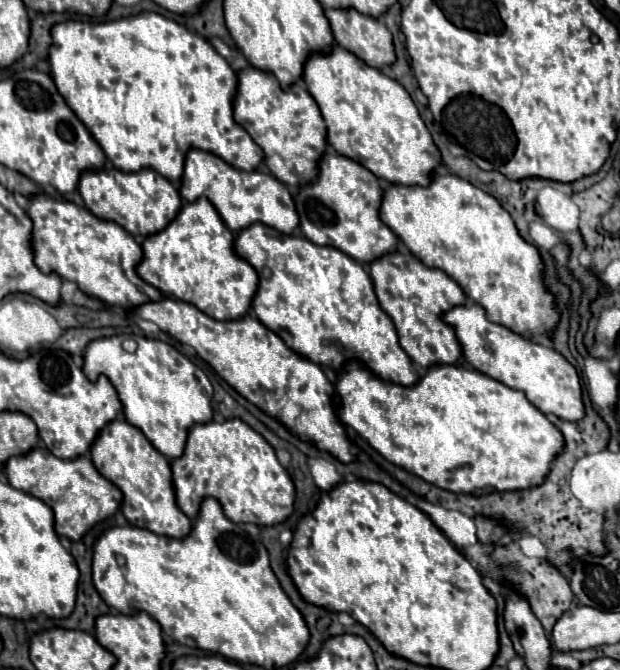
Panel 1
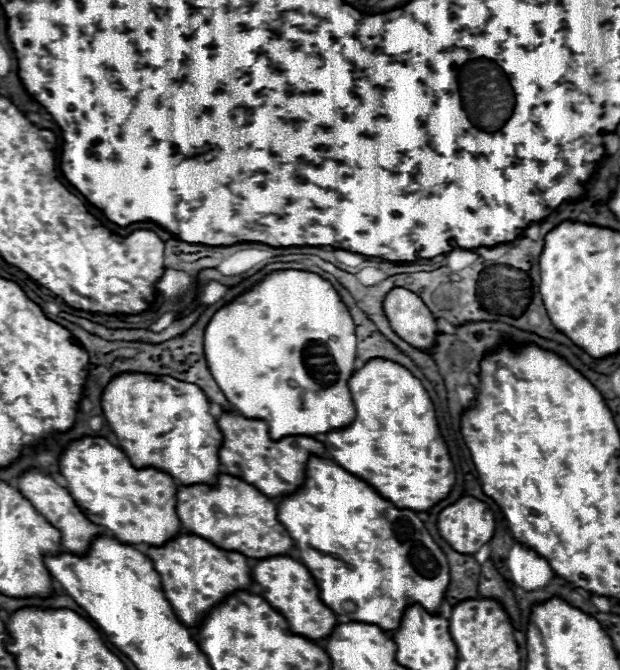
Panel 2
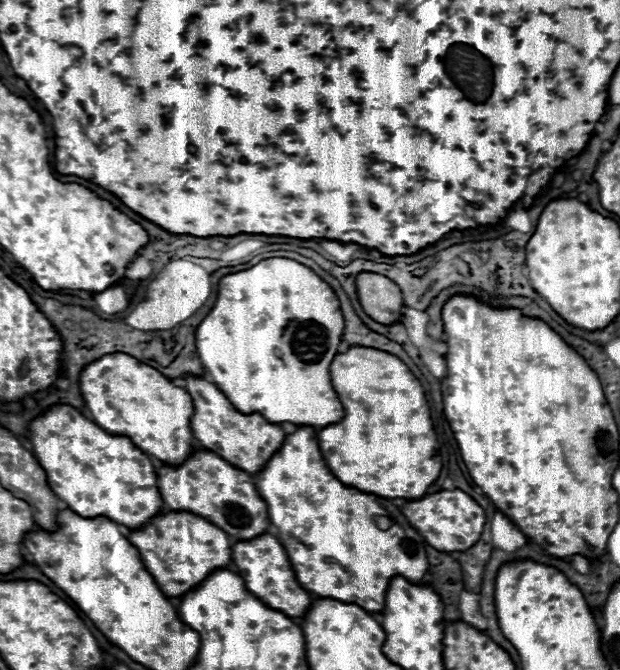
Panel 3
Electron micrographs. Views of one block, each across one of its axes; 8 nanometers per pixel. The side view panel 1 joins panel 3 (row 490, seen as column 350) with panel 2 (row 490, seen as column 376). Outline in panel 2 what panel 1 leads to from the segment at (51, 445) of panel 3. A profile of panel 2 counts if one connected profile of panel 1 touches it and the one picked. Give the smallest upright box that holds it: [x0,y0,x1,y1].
[60,436,182,546]

